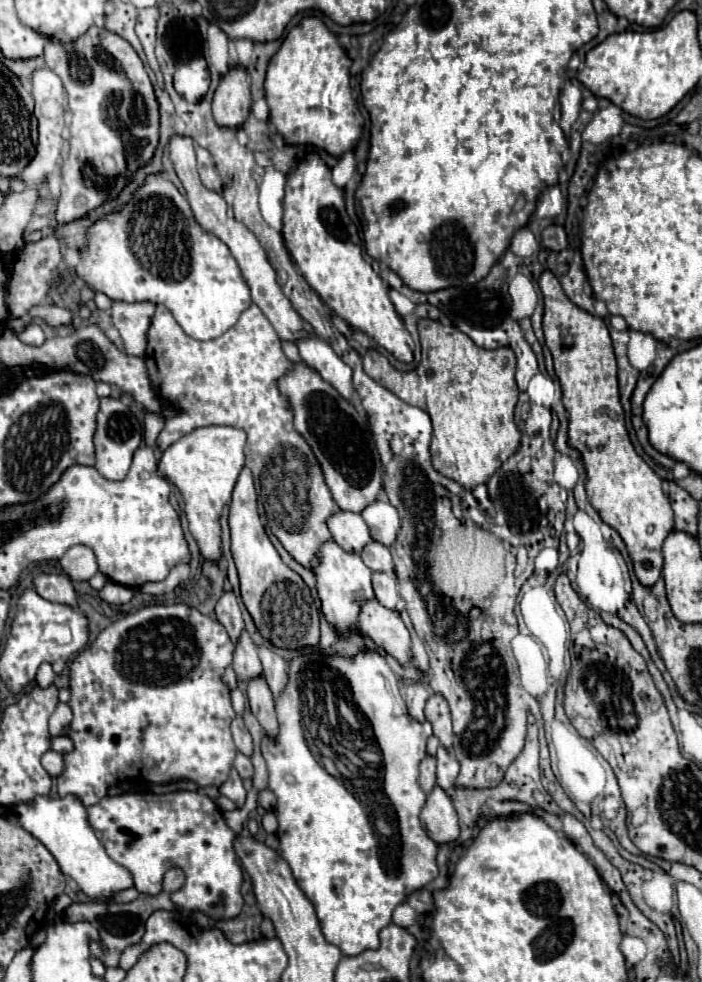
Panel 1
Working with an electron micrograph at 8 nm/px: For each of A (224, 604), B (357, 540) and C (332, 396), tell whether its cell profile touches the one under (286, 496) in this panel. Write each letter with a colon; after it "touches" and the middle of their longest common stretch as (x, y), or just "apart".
A: apart
B: touches (328, 524)
C: touches (304, 437)

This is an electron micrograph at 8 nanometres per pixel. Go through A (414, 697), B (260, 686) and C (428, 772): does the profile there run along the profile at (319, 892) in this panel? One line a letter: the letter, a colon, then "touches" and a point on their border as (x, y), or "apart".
A: touches (407, 707)
B: touches (277, 722)
C: touches (418, 776)

